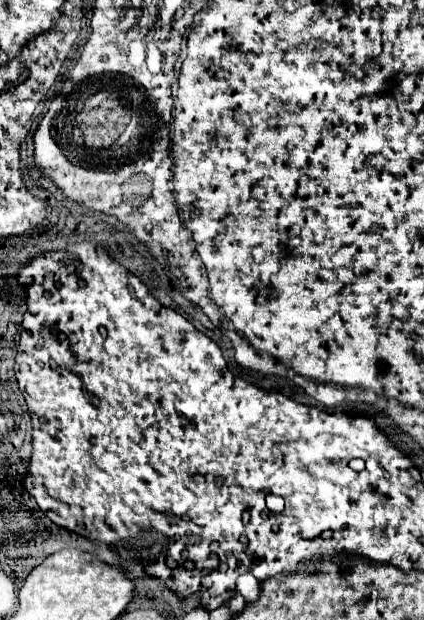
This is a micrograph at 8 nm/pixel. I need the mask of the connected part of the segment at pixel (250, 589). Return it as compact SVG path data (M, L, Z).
M243 573L237 579L237 591L245 597L245 601L253 601L259 595L259 581L253 577L253 573Z

